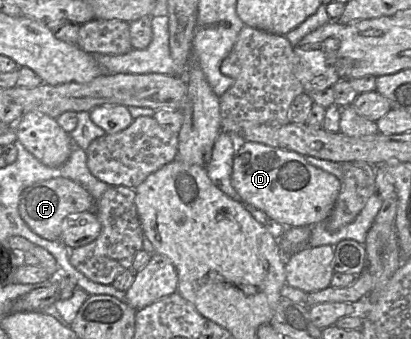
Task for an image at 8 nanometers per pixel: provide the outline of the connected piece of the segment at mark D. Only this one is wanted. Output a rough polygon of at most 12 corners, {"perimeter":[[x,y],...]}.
{"perimeter":[[240,141],[231,183],[291,228],[324,223],[341,182],[295,151]]}

